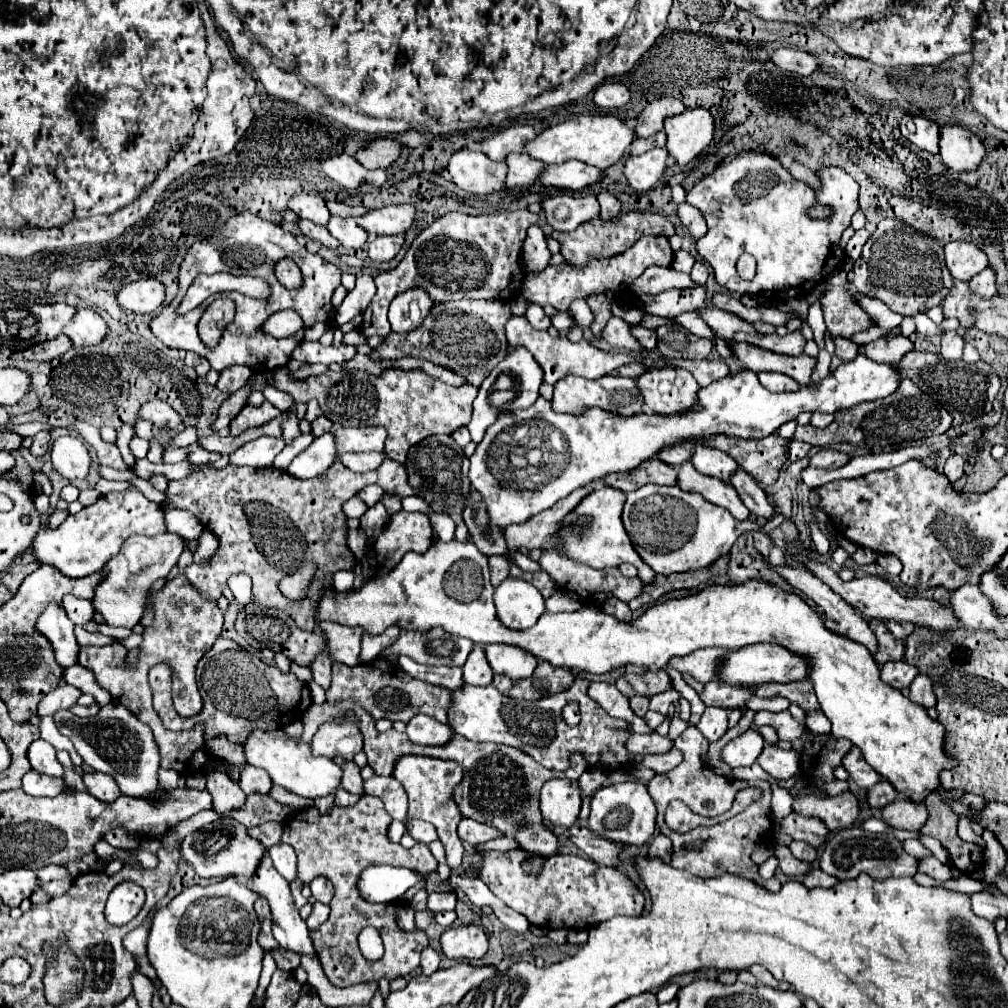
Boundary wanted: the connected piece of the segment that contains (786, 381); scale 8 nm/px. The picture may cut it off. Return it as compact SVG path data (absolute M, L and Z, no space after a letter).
M760 372L758 378L760 378L760 384L770 392L794 392L800 388L796 380L778 372Z

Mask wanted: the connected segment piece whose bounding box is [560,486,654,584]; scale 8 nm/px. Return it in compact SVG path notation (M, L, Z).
M602 486L598 490L594 490L592 494L588 494L564 520L562 526L562 550L566 550L564 554L570 558L574 558L580 564L588 564L592 568L610 568L610 566L620 566L624 562L638 566L640 570L640 580L646 584L650 578L654 578L654 572L650 570L650 566L646 566L636 550L630 544L630 538L624 530L622 524L622 506L624 506L624 492L618 492L616 488L610 486Z

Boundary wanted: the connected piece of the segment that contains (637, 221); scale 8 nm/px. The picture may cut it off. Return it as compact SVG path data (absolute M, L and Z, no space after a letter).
M626 212L626 214L620 214L616 220L592 218L592 220L584 222L582 226L578 226L574 232L552 232L552 238L560 242L560 254L564 256L564 260L568 260L570 264L584 264L588 260L588 256L594 256L594 258L616 256L618 252L628 250L640 236L666 236L666 238L670 238L672 234L674 234L674 226L662 214Z

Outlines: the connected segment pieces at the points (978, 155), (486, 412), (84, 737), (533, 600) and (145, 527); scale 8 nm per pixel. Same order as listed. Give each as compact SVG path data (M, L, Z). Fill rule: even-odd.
M946 124L940 128L940 158L942 162L956 170L974 170L984 160L984 146L982 142L962 126Z
M504 358L504 360L490 372L490 376L482 382L482 386L480 386L480 390L478 390L478 396L476 396L476 400L474 400L472 422L468 424L468 430L470 430L470 434L472 434L472 442L478 444L478 442L482 440L486 428L496 422L496 418L498 418L500 412L504 412L504 410L516 410L516 408L528 408L530 404L534 404L536 398L538 398L538 388L540 388L542 382L544 382L544 372L542 372L542 368L538 366L538 362L536 362L534 358ZM502 374L506 374L506 376L512 378L512 386L506 388L506 390L498 390L498 388L496 388L496 380L498 380Z
M118 702L106 704L94 718L78 718L70 710L58 710L54 722L60 734L68 736L82 756L82 760L98 772L112 776L124 796L148 798L158 802L160 786L158 786L158 768L160 768L160 752L154 742L154 734L148 724L142 724L128 708Z
M506 578L494 594L498 620L508 630L528 630L544 612L542 594L520 578Z
M132 486L126 492L100 496L96 504L68 516L56 530L42 528L34 538L34 554L40 564L50 564L70 578L82 578L100 572L130 534L154 536L162 532L166 532L162 508Z

